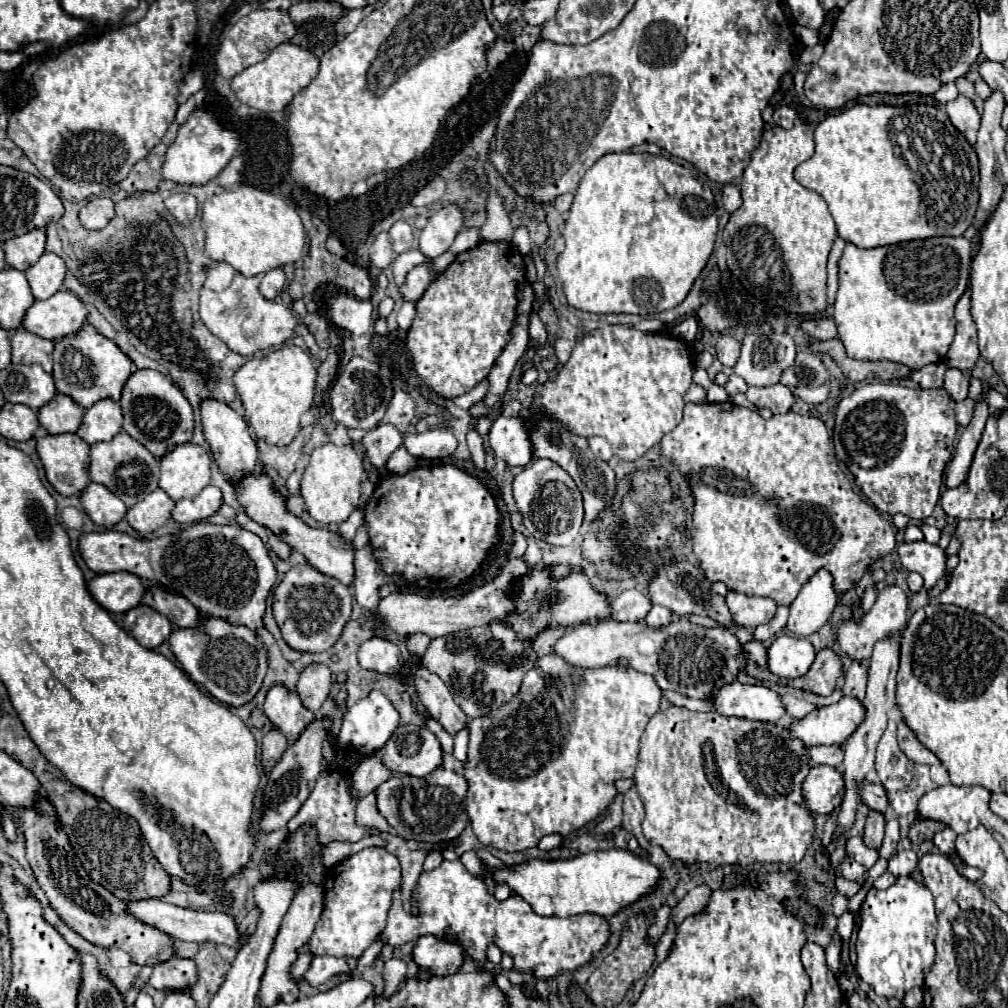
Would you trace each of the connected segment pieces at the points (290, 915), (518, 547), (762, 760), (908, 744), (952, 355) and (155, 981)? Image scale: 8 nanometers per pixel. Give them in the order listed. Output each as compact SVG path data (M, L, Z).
M309 881L307 885L303 885L295 893L295 897L291 901L291 907L289 907L289 911L285 913L285 917L281 921L279 935L277 935L273 951L271 951L271 955L267 959L267 971L265 971L263 981L261 981L261 993L259 993L259 1003L261 1005L273 1005L273 1003L279 1003L279 1001L285 1001L285 1003L297 1001L299 985L297 985L297 981L293 981L289 977L289 969L291 969L291 963L297 957L297 949L303 943L307 943L309 935L313 933L315 923L317 923L321 911L323 911L323 887Z
M514 532L514 540L513 547L508 552L508 559L513 559L515 557L519 557L519 555L523 555L527 548L527 539L520 532Z
M671 705L663 711L659 711L647 725L643 737L641 737L641 759L635 769L635 785L637 793L645 805L645 821L643 821L643 835L651 845L663 847L663 851L673 861L683 861L687 865L693 863L715 863L715 865L739 865L747 867L753 863L789 863L797 865L805 851L809 849L813 837L815 837L815 821L811 811L805 805L803 799L803 781L809 775L813 763L807 753L807 747L801 739L795 739L789 735L789 731L775 723L763 723L763 721L751 721L743 717L725 717L719 713L697 713L689 711L685 707Z
M905 721L897 725L897 741L901 751L915 763L925 763L925 765L937 765L939 759L915 737L915 733L907 727Z
M969 289L959 299L955 307L955 317L957 317L957 335L947 351L945 365L959 369L961 373L971 373L979 359L979 345L977 345L977 327L969 313Z
M173 957L153 967L149 985L157 991L185 991L197 983L197 967L191 959Z

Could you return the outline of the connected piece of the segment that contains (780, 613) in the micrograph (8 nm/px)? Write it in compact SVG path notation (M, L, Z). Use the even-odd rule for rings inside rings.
M779 607L777 613L775 613L775 617L773 617L769 623L755 627L753 637L755 637L757 641L773 639L773 637L775 637L775 635L785 627L785 623L787 623L787 615L789 615L789 609L787 609L787 607Z

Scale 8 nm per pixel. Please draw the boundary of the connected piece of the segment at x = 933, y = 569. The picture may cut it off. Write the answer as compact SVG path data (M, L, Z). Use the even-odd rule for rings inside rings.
M927 541L901 543L897 547L897 553L907 571L917 571L923 577L927 591L931 591L941 579L947 579L947 583L951 581L951 573L945 565L947 553L943 547L931 545Z

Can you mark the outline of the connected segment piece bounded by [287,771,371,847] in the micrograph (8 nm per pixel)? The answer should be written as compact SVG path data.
M323 771L317 779L315 789L311 791L309 799L303 803L303 807L299 809L299 813L287 823L287 833L295 833L297 829L301 829L303 825L311 825L317 831L317 841L321 847L327 847L331 841L341 841L341 843L357 843L365 837L371 835L371 829L365 825L359 825L355 819L355 811L357 811L357 803L359 799L353 797L351 791L351 781L337 773L337 771Z

